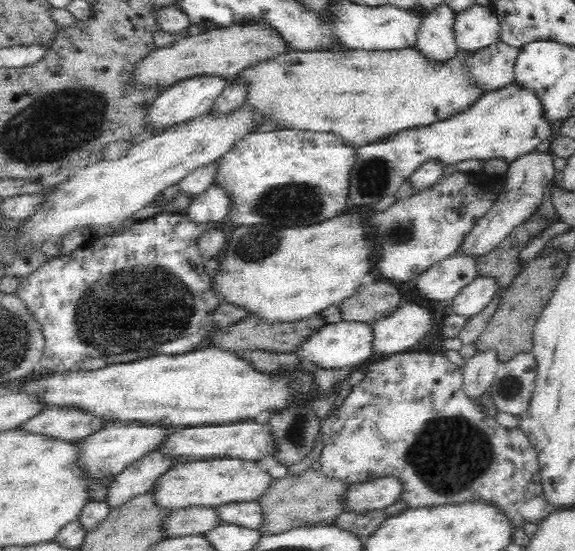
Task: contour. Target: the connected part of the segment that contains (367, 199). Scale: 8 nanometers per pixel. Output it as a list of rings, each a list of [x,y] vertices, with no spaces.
[[[514,81],[502,88],[485,92],[470,111],[445,122],[399,131],[379,142],[357,148],[357,161],[349,179],[349,201],[351,205],[365,207],[363,213],[369,215],[373,211],[383,211],[399,187],[427,160],[439,160],[445,166],[469,159],[486,161],[500,158],[509,163],[523,154],[535,151],[545,139],[552,139],[556,134],[552,123],[545,118],[540,96],[536,91],[519,86]]]

